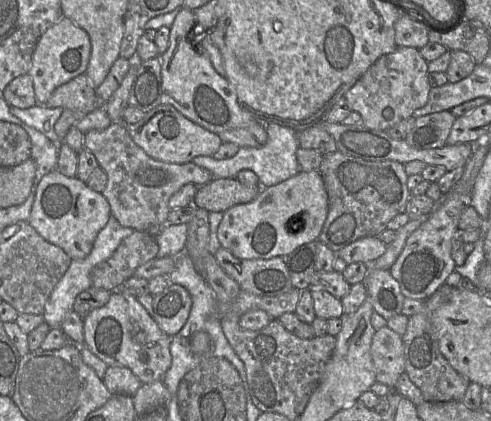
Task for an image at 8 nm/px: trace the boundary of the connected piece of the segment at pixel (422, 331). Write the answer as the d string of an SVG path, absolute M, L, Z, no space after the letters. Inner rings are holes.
M445 283L430 297L423 300L424 312L409 317L406 332L401 336L405 353L405 372L428 402L461 401L471 383L460 375L441 354L431 322L432 314L449 300L453 288L455 287Z

